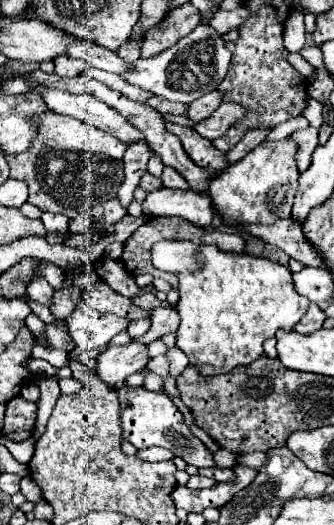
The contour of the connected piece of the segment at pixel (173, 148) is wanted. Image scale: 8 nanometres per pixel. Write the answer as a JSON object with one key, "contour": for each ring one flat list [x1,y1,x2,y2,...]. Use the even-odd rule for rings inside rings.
{"contour":[[34,71,30,79,32,79,32,81,40,81,40,83,44,83,44,85,50,85,50,87,56,87,56,89,70,91,70,93,90,93,90,95,94,95,96,99,100,99,100,101,112,105,112,109,116,109,118,113,122,113,122,115,128,119,130,125,136,125,136,129,140,129,140,131,144,133,144,139,146,139,148,147,152,149,154,155,160,157,160,161,162,161,166,167,176,169,176,171,188,181,190,189,196,189,198,193,208,193,208,185,210,185,210,181,212,181,212,179,208,177,208,171,206,171,206,169,200,169,194,161,190,161,190,157,184,153,184,149,182,149,182,145,180,145,180,139,174,137,172,133,168,133,168,129,164,127,162,115,160,115,158,111,154,111,152,107,148,107,148,105,144,105,144,103,138,103,138,101,132,101,132,99,124,97,120,91,114,91,114,89,106,87,104,83,98,83,98,81,90,79,88,75,76,75,76,77,72,77,72,79,62,79,62,77,58,77,56,73,46,75,46,73,42,73,42,71]]}

